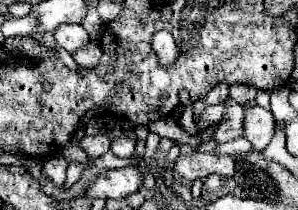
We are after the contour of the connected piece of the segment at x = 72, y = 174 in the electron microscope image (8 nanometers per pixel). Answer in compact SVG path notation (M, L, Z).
M88 157L87 163L84 164L70 163L67 170L66 180L63 189L64 190L70 189L71 186L81 178L83 171L87 170L92 166L93 162L94 159Z

